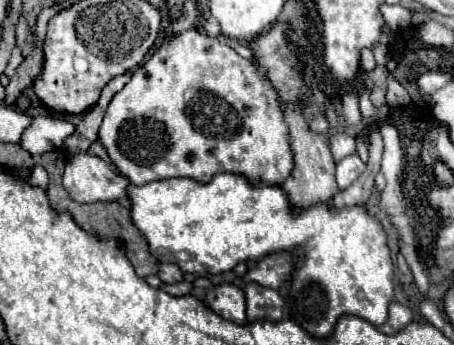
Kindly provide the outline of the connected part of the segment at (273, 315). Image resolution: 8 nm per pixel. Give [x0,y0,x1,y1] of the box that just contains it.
[246,285,284,321]

